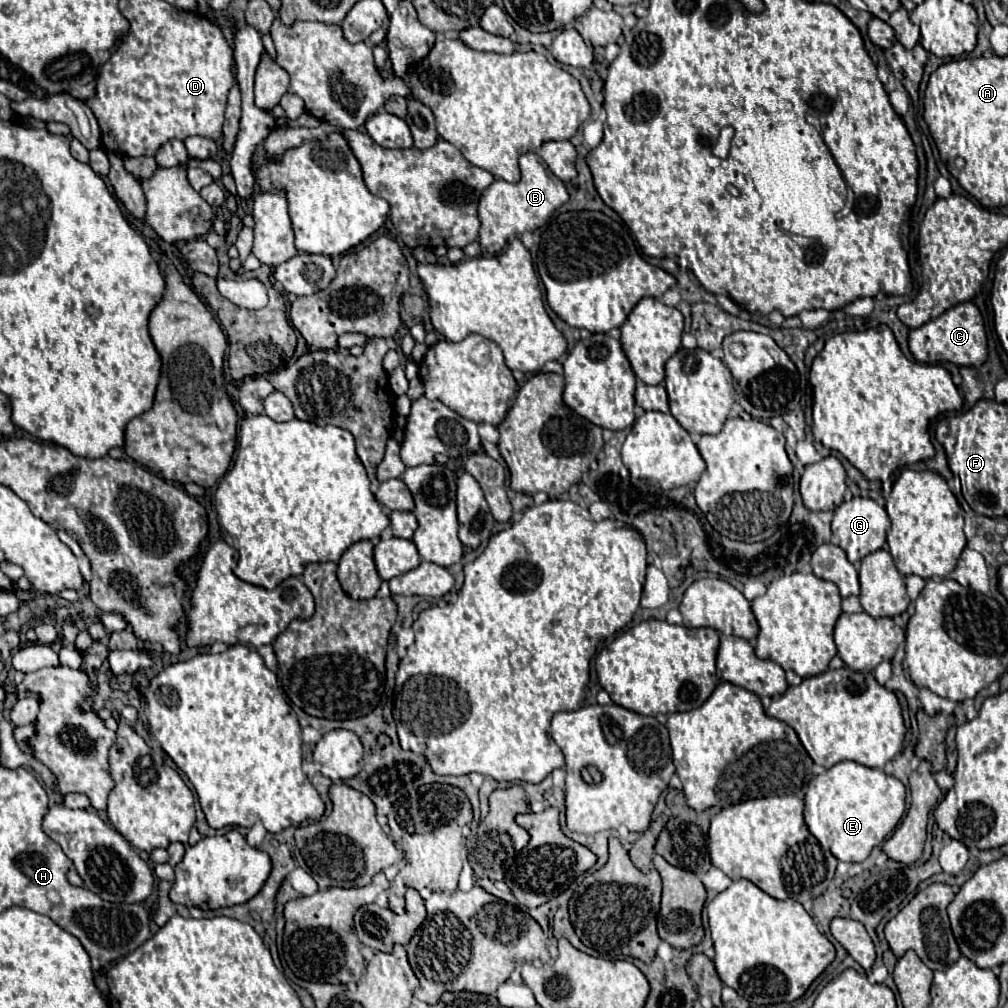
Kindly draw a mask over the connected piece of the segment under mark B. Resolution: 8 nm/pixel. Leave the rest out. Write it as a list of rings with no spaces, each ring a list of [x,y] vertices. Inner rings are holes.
[[[534,152],[522,154],[519,165],[521,165],[520,182],[510,184],[506,180],[494,180],[482,192],[480,202],[478,202],[478,220],[480,220],[478,242],[490,254],[500,252],[512,236],[532,232],[538,226],[545,225],[552,216],[552,212],[568,200],[568,192],[564,184],[550,172],[546,162],[542,162],[538,154]]]

